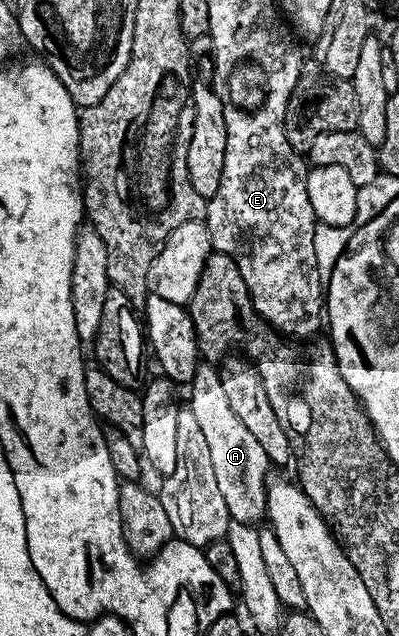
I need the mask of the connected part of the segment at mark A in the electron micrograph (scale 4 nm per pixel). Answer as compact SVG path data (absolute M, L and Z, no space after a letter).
M203 363L196 368L195 378L189 382L191 401L189 408L197 419L205 435L206 444L213 459L214 474L217 475L218 490L228 508L232 522L249 525L262 522L267 504L267 487L269 462L261 443L245 428L245 423L237 419L237 415L229 407L229 399L225 396L225 387L221 383L218 368L211 363Z

